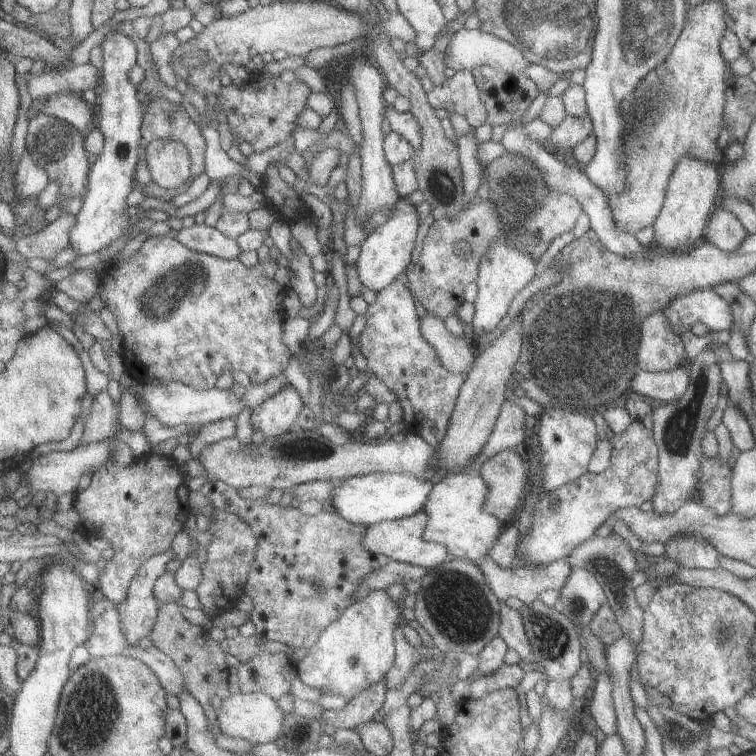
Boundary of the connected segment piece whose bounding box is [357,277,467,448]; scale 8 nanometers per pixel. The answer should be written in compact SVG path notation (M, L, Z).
M399 278L392 286L379 292L379 297L368 308L365 318L367 323L363 333L359 336L359 349L368 360L369 368L397 395L397 400L403 407L403 422L409 431L417 432L435 447L439 447L449 432L456 408L457 398L461 392L460 386L465 384L467 374L454 374L441 361L438 349L427 339L421 329L421 317L418 316L417 298L414 296L407 280Z

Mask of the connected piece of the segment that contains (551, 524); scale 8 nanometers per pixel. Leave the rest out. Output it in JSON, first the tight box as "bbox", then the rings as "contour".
{"bbox":[515,420,659,566],"contour":[[[635,420],[624,432],[614,433],[609,441],[612,447],[610,464],[602,472],[591,473],[587,470],[572,482],[543,494],[533,512],[530,528],[518,543],[515,566],[525,566],[526,563],[532,563],[534,566],[547,565],[567,557],[581,542],[594,535],[598,527],[615,511],[624,507],[640,507],[656,494],[659,481],[657,477],[659,450],[651,429],[646,428],[642,421]]]}

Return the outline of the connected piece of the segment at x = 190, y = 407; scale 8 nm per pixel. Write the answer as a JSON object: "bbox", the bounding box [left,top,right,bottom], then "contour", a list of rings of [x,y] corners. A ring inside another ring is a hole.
{"bbox":[141,372,291,429],"contour":[[[284,372],[261,385],[252,382],[246,393],[243,396],[238,396],[236,392],[232,391],[232,388],[223,390],[214,387],[204,390],[176,381],[162,383],[154,380],[152,384],[142,386],[141,396],[144,408],[148,408],[149,414],[160,420],[162,424],[170,427],[187,424],[199,429],[204,425],[224,419],[238,418],[247,408],[255,411],[267,400],[280,394],[290,384],[291,382]]]}

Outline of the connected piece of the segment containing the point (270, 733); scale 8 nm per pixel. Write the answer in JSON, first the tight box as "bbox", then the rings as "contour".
{"bbox":[217,693,289,744],"contour":[[[234,693],[217,710],[219,726],[225,735],[257,744],[275,742],[284,734],[285,718],[289,715],[278,706],[278,699],[266,693]]]}

